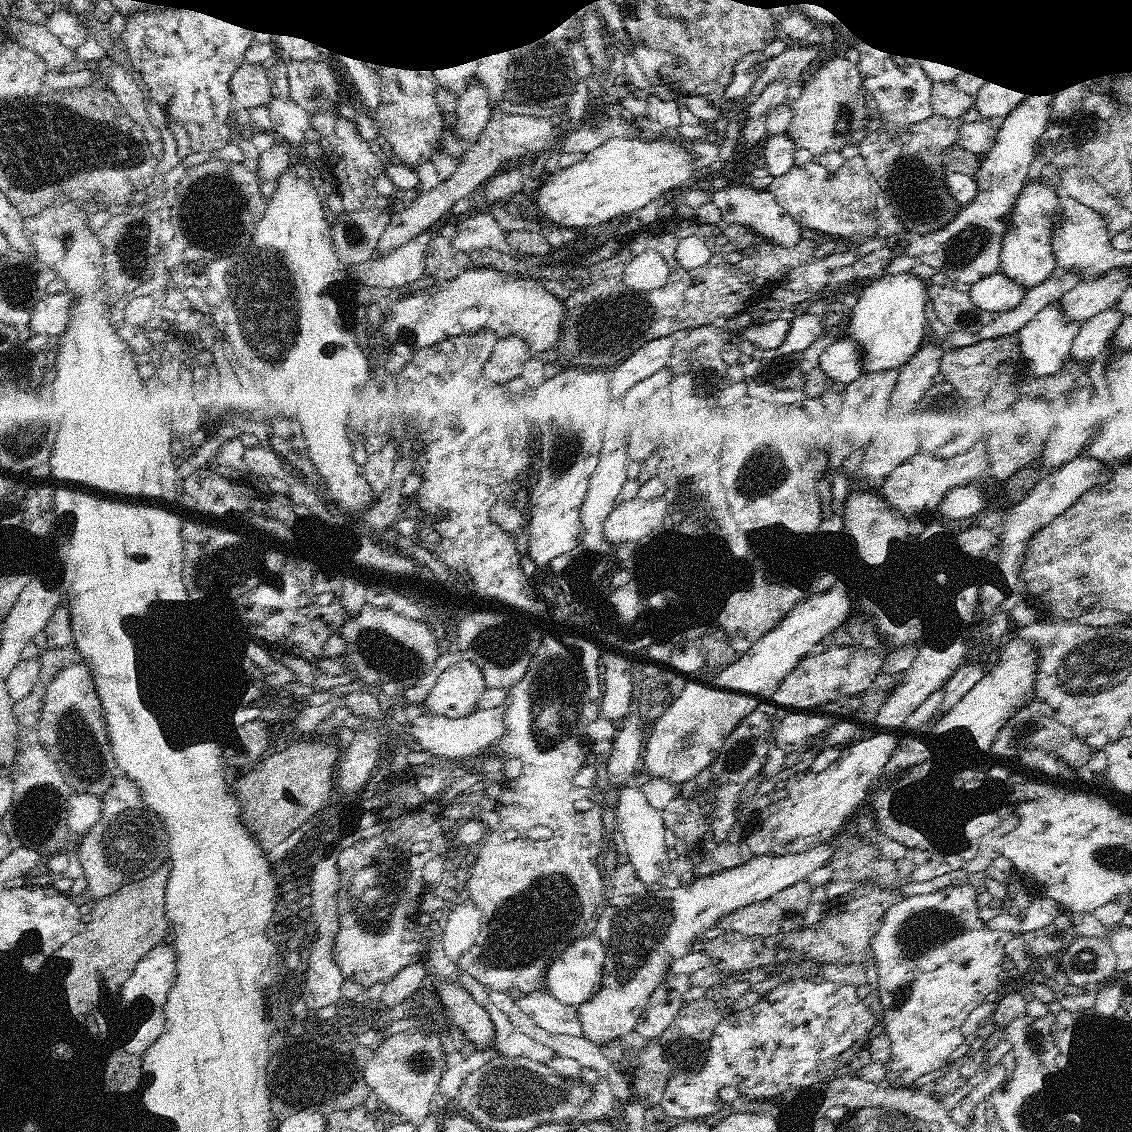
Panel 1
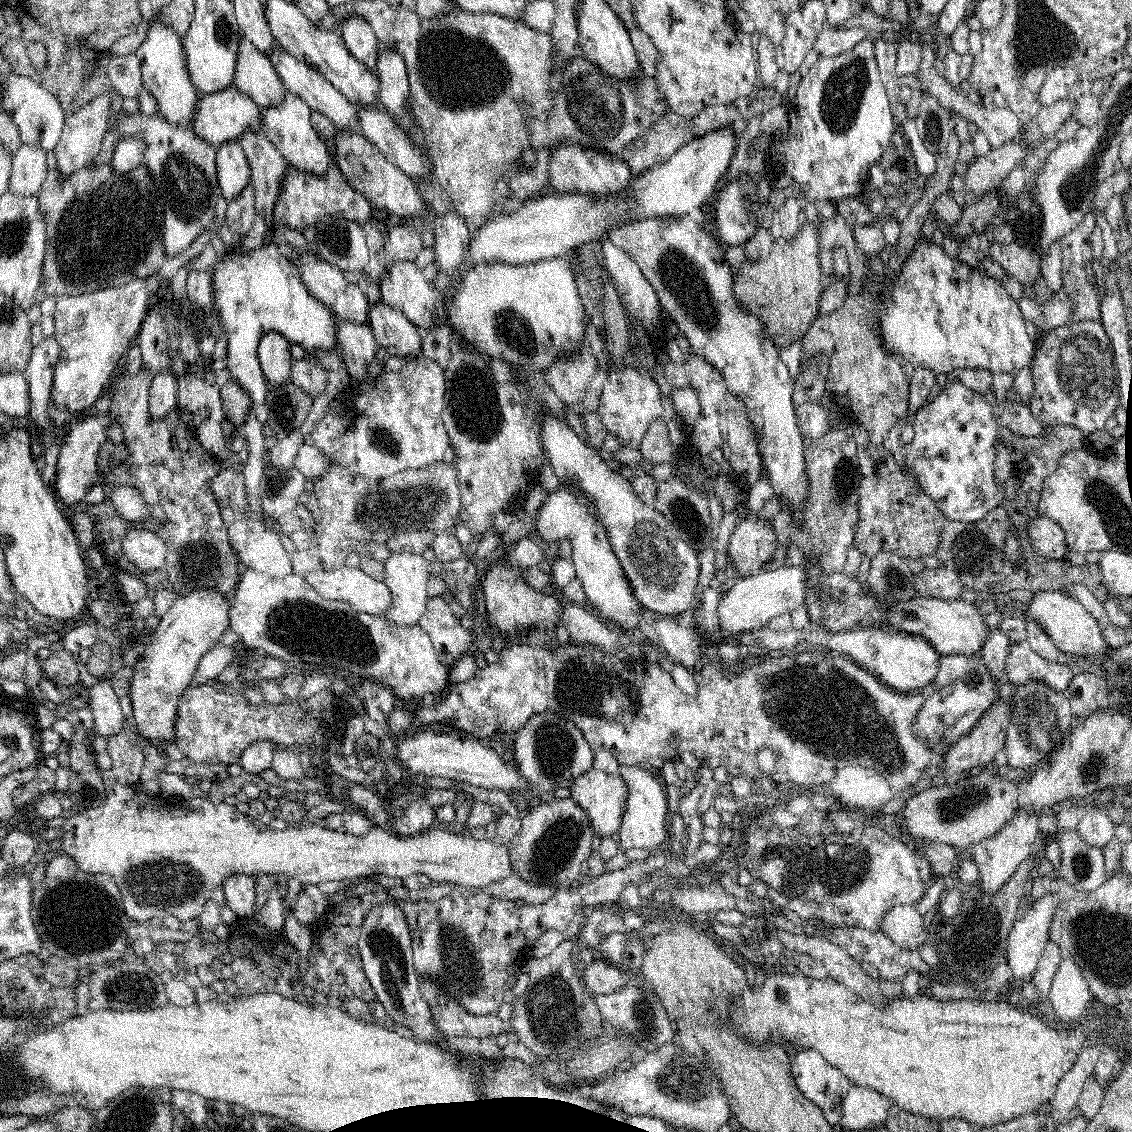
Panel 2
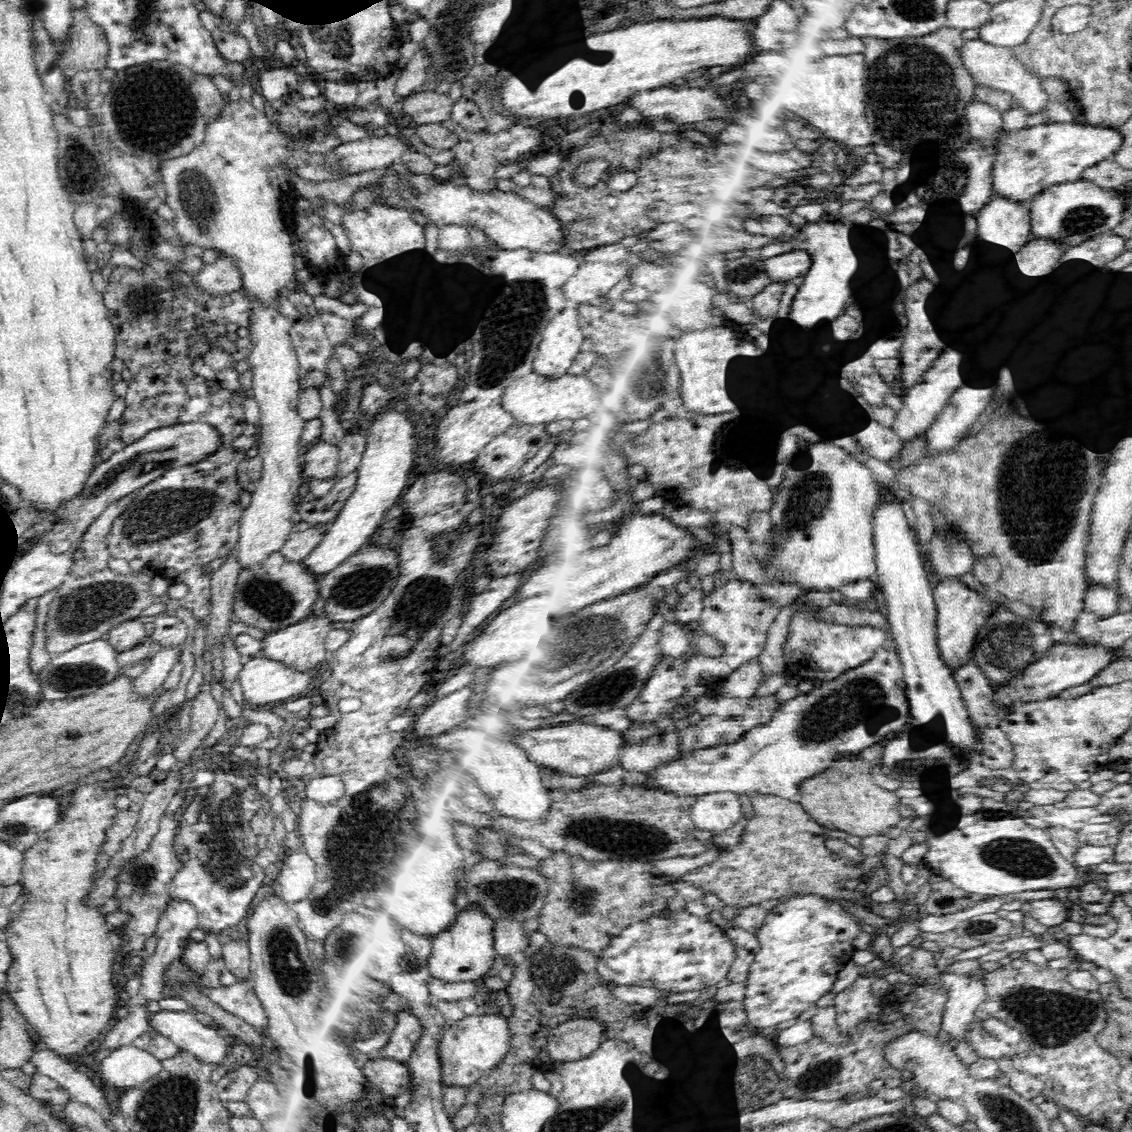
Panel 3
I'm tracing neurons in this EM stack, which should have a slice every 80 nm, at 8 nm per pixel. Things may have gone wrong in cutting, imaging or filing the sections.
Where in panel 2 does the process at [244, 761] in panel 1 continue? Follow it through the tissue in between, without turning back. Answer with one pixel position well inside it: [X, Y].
[601, 977]

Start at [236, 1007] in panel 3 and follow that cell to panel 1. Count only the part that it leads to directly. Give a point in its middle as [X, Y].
[407, 1068]

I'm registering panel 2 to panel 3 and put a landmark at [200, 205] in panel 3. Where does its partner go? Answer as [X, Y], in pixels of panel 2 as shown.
[169, 883]

